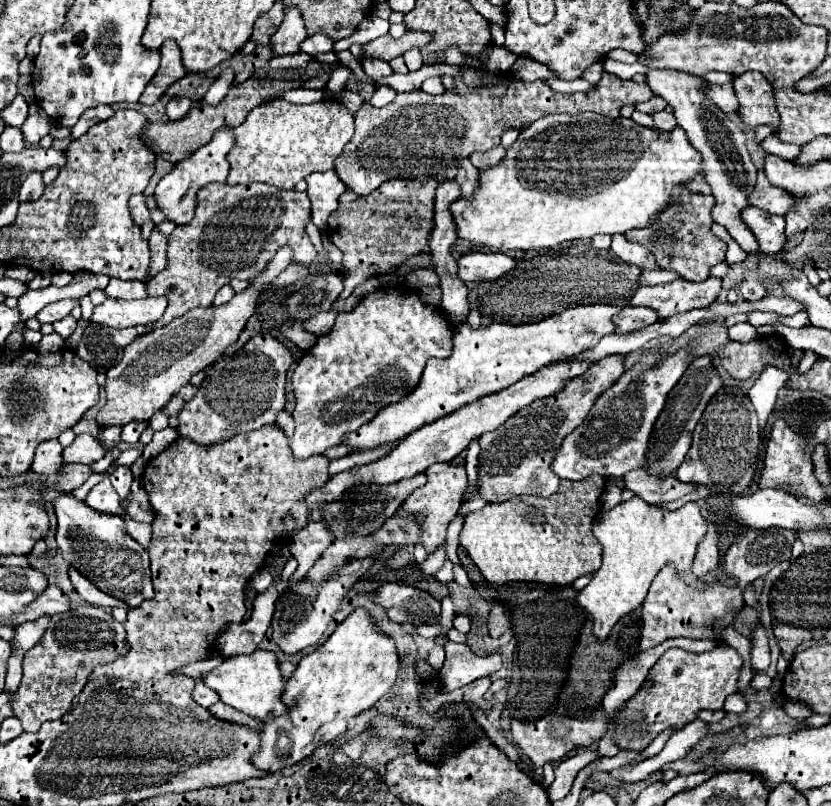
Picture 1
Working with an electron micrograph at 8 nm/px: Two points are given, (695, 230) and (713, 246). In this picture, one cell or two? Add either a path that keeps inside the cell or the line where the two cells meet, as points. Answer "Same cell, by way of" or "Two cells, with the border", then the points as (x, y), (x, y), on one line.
Same cell, by way of (705, 236)

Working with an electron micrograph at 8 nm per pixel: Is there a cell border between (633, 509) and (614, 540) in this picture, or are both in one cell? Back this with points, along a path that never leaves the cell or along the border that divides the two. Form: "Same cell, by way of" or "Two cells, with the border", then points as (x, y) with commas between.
Same cell, by way of (622, 523)

